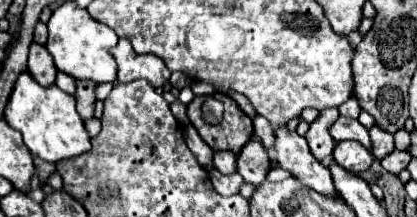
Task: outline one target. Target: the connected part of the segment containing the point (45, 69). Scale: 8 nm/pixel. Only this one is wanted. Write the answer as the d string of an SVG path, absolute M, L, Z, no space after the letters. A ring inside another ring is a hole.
M32 42L30 44L30 54L28 54L28 72L42 84L42 86L50 86L54 84L56 72L54 70L54 62L50 58L50 52L42 46Z

